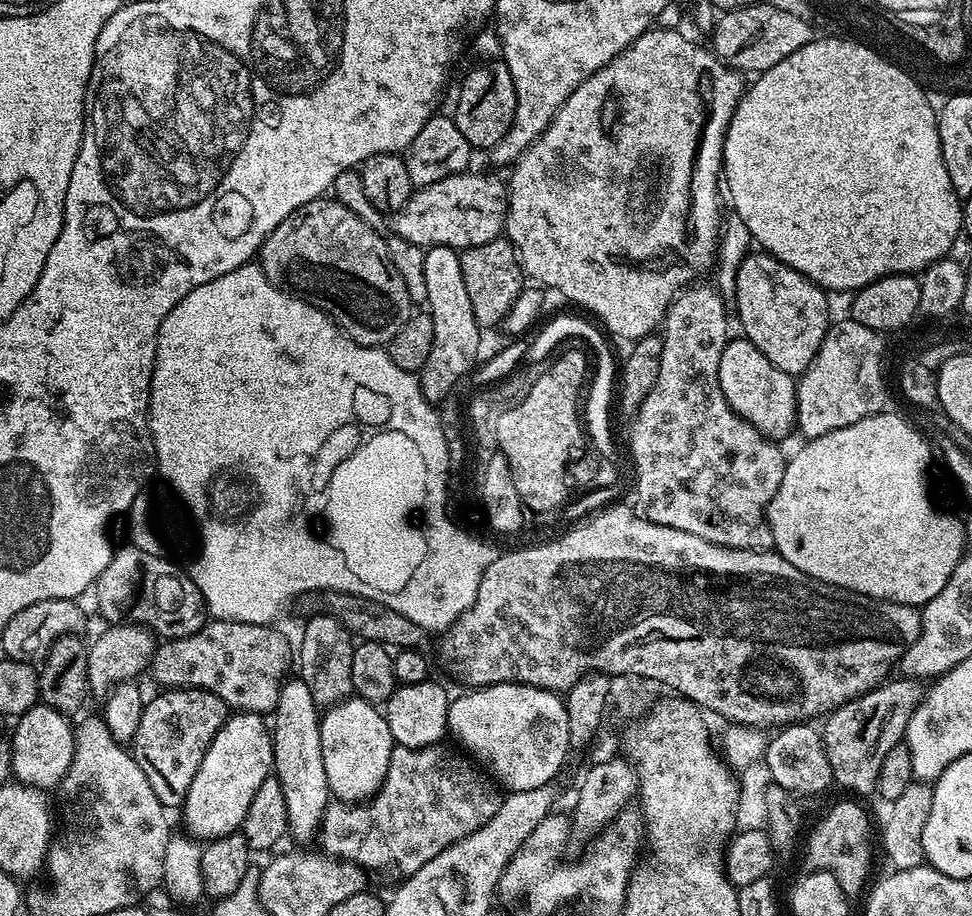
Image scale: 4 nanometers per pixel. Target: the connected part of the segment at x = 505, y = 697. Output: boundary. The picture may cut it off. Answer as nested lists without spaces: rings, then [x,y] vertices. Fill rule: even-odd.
[[[491,684],[465,693],[449,703],[448,732],[472,751],[473,761],[492,768],[491,775],[501,789],[534,790],[557,779],[570,753],[568,715],[557,693],[529,684]]]

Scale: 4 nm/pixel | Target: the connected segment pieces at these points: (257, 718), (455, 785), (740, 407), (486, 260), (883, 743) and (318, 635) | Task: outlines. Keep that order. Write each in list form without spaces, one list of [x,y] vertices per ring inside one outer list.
[[[242,711],[229,715],[214,742],[210,742],[184,799],[182,811],[187,835],[207,842],[240,832],[254,793],[272,771],[272,738],[265,717],[258,712]]]
[[[443,743],[431,744],[425,748],[393,747],[390,766],[386,770],[386,778],[382,782],[380,789],[372,795],[371,800],[366,800],[358,804],[346,804],[343,802],[329,803],[328,809],[324,811],[324,817],[320,823],[320,831],[318,833],[318,841],[320,840],[319,851],[323,853],[324,856],[337,862],[351,862],[360,870],[369,868],[372,872],[404,872],[403,874],[411,874],[418,871],[422,866],[426,866],[426,862],[430,862],[430,858],[438,858],[438,854],[442,854],[451,844],[457,844],[470,834],[474,834],[474,830],[486,826],[486,822],[490,822],[490,818],[494,818],[494,814],[498,810],[502,799],[497,785],[493,783],[471,759],[465,758],[465,760],[463,760],[454,749],[444,747],[445,745]]]
[[[746,338],[729,339],[722,350],[722,362],[718,364],[718,376],[726,402],[754,430],[769,438],[781,438],[796,428],[796,380],[787,372],[778,370],[758,346]]]
[[[497,238],[482,242],[482,246],[466,248],[460,252],[462,262],[462,282],[466,282],[466,294],[470,294],[470,306],[474,309],[474,318],[481,329],[488,330],[503,325],[510,306],[522,290],[520,261],[516,258],[514,246],[507,238]]]
[[[911,678],[895,679],[881,688],[873,686],[867,692],[853,696],[851,700],[839,704],[823,717],[824,750],[832,771],[832,779],[848,791],[845,793],[855,794],[857,797],[864,796],[867,792],[875,793],[878,770],[882,770],[886,754],[890,754],[890,750],[894,750],[901,743],[908,716],[924,697],[926,688],[921,681]]]
[[[327,614],[312,616],[304,624],[304,633],[300,636],[300,672],[299,679],[306,682],[310,690],[310,698],[321,709],[327,710],[334,704],[342,700],[349,699],[353,695],[352,691],[352,650],[354,647],[354,637],[352,633],[345,630],[342,622],[338,618]]]

